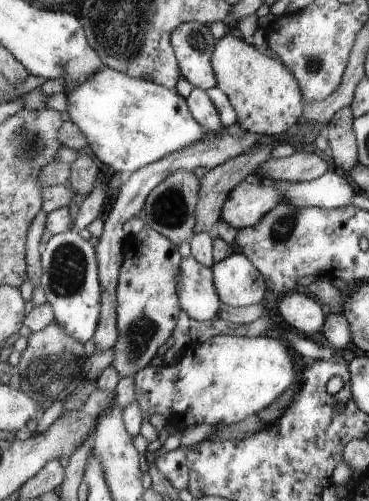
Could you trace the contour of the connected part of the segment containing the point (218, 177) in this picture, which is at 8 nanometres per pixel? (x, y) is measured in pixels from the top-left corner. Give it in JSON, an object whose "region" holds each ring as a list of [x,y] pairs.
{"region":[[[278,145],[257,146],[248,153],[234,157],[227,160],[225,163],[218,165],[216,168],[208,170],[200,179],[200,193],[198,193],[198,204],[196,208],[197,222],[193,228],[193,234],[198,233],[209,234],[213,240],[213,259],[217,263],[218,261],[227,259],[230,255],[234,254],[232,251],[232,245],[224,242],[222,237],[218,237],[218,220],[221,220],[221,208],[222,203],[226,202],[227,193],[232,190],[236,184],[245,180],[247,174],[253,173],[258,169],[266,160],[271,157],[271,152],[274,147]]]}

